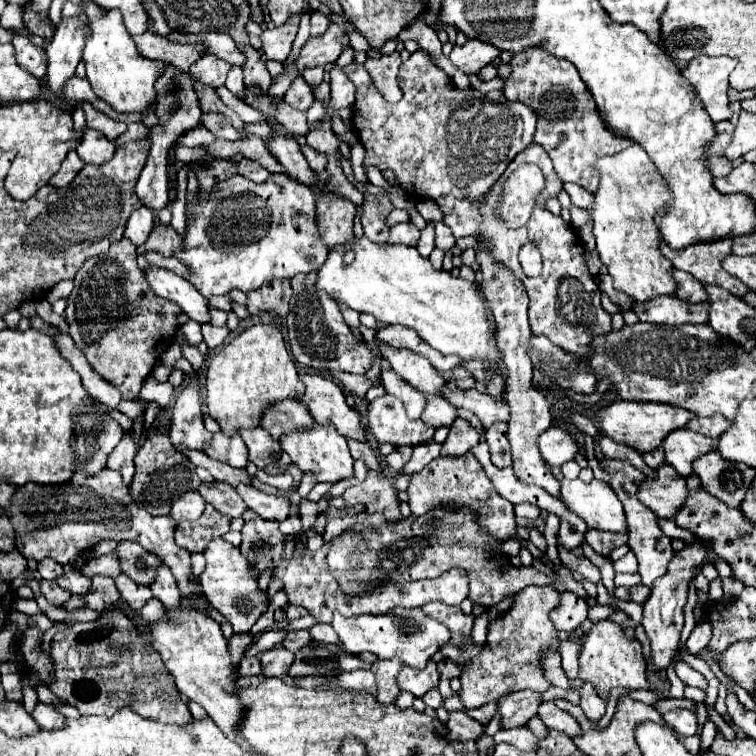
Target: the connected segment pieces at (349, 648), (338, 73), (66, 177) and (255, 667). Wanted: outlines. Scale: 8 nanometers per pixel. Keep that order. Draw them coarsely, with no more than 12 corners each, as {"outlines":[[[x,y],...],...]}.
{"outlines":[[[423,609],[341,617],[351,655],[421,669],[451,633]],[[331,69],[331,105],[339,111],[351,107],[355,87],[343,69]],[[69,151],[61,169],[49,181],[53,187],[69,187],[83,169],[83,161]],[[243,657],[239,673],[259,675],[259,657]]]}

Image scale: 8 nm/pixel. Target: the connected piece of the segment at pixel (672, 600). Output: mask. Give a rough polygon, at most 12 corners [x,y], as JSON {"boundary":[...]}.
{"boundary":[[711,545],[673,555],[643,605],[653,665],[679,649],[683,605],[693,577],[719,555]]}

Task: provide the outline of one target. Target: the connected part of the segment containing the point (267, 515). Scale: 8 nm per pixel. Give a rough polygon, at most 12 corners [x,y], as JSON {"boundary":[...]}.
{"boundary":[[239,485],[245,505],[263,519],[285,521],[289,501]]}

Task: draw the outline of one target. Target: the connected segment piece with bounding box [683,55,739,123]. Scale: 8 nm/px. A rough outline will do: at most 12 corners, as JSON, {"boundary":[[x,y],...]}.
{"boundary":[[699,55],[683,71],[713,123],[731,119],[731,57]]}

